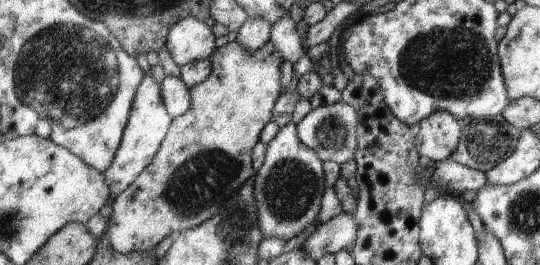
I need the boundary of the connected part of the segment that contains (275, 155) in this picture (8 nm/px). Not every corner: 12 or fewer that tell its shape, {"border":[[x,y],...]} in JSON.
{"border":[[291,121],[254,178],[265,238],[317,224],[324,161]]}

